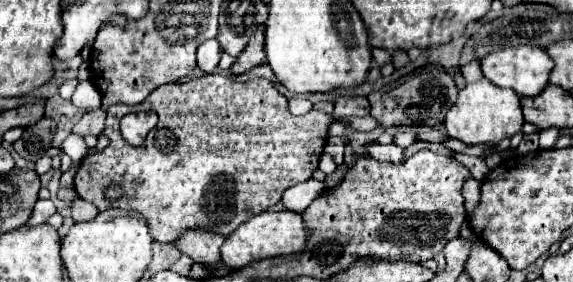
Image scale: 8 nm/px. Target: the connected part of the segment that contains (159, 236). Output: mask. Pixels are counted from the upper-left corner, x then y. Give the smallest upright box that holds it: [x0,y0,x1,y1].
[74,73,330,243]

